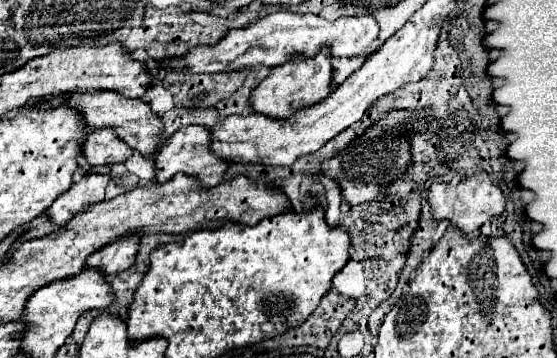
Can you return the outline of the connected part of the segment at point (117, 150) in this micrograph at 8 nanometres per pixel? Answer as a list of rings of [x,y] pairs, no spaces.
[[[109,127],[91,131],[83,143],[83,155],[91,165],[107,165],[107,163],[123,163],[133,155],[133,149],[117,137],[117,133]]]

